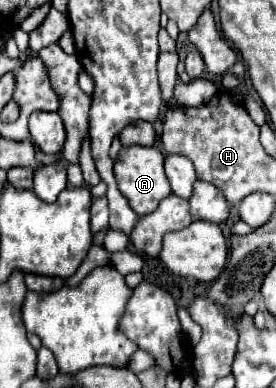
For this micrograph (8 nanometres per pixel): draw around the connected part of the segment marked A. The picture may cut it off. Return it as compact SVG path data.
M125 146L115 160L115 178L121 194L129 200L129 206L141 216L153 212L159 202L171 194L171 186L163 172L163 152L155 146Z

